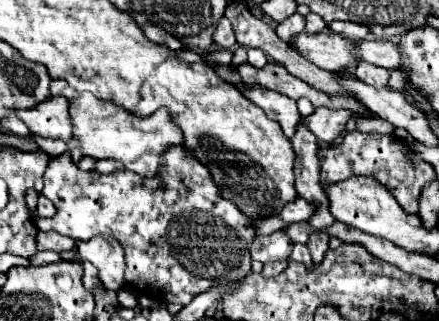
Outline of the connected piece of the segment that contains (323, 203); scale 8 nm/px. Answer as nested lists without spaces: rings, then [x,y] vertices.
[[[302,123],[298,125],[294,137],[290,139],[296,151],[296,191],[302,199],[310,199],[310,203],[318,203],[318,211],[314,215],[314,219],[310,219],[312,227],[328,227],[334,217],[328,211],[330,203],[326,197],[326,191],[322,189],[322,185],[318,183],[318,141],[314,135],[310,135],[310,131],[306,131],[306,127],[302,127]]]

